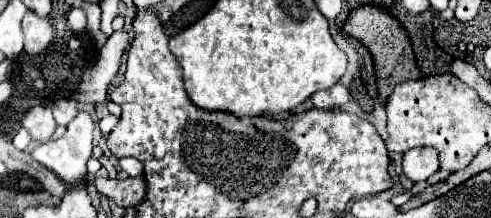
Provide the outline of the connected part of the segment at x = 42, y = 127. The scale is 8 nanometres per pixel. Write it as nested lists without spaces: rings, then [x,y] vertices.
[[[34,106],[24,116],[22,126],[30,130],[30,134],[36,142],[48,142],[58,124],[56,124],[56,120],[52,116],[52,110],[48,106]]]

